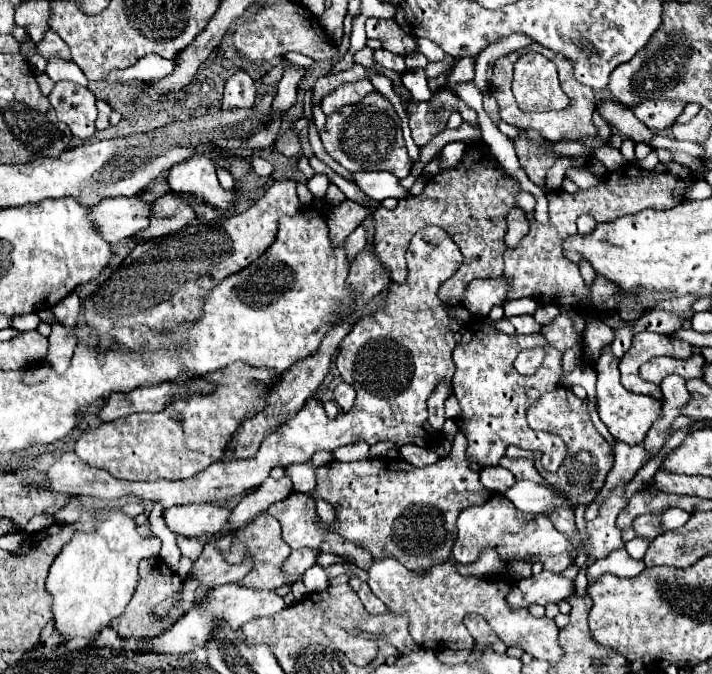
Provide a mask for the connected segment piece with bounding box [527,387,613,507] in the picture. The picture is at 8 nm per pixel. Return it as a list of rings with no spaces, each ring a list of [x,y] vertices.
[[[557,387],[553,391],[545,393],[543,397],[539,397],[527,409],[527,421],[529,421],[531,429],[561,435],[567,443],[567,449],[569,449],[569,457],[565,459],[565,463],[561,465],[561,469],[557,473],[547,473],[545,469],[542,469],[540,454],[536,454],[535,467],[539,469],[539,473],[551,485],[557,485],[557,489],[561,489],[561,493],[565,493],[575,507],[593,501],[595,493],[603,487],[605,477],[613,467],[613,455],[611,455],[611,449],[609,449],[605,437],[595,429],[595,425],[591,421],[589,401],[583,401],[583,399],[575,397],[571,389]]]

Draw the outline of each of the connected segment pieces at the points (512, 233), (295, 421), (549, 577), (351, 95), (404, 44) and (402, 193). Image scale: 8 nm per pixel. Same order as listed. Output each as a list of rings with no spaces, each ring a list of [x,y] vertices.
[[[511,207],[511,211],[507,213],[507,235],[505,235],[505,243],[507,245],[517,245],[521,241],[521,237],[525,237],[525,233],[529,231],[529,221],[525,211]]]
[[[425,227],[413,237],[407,251],[407,283],[391,283],[389,305],[379,309],[373,317],[361,319],[339,345],[337,369],[343,381],[357,391],[355,405],[349,413],[339,413],[335,419],[329,419],[323,404],[314,394],[293,419],[263,439],[255,457],[229,463],[217,461],[183,481],[131,483],[115,479],[101,469],[85,465],[73,451],[69,451],[51,465],[47,472],[47,487],[57,493],[91,495],[99,499],[135,495],[141,499],[159,501],[163,507],[207,501],[215,503],[259,487],[273,467],[305,463],[315,451],[321,449],[335,451],[341,445],[357,443],[361,439],[369,445],[387,439],[393,439],[397,445],[407,445],[413,437],[433,439],[433,431],[427,423],[425,401],[441,383],[451,385],[451,377],[455,373],[451,353],[461,337],[461,327],[467,325],[449,315],[449,309],[437,297],[437,290],[459,269],[461,259],[463,257],[457,243],[439,227]]]
[[[541,571],[529,579],[521,579],[513,593],[509,593],[509,605],[513,607],[529,607],[533,603],[547,605],[567,599],[575,593],[575,581],[567,579],[553,571]]]
[[[365,77],[363,79],[357,79],[357,83],[343,83],[335,91],[331,91],[329,95],[323,97],[323,101],[321,101],[323,113],[329,115],[335,109],[339,109],[341,105],[353,105],[361,97],[365,97],[365,93],[371,93],[371,91],[373,91],[373,85]]]
[[[367,19],[365,21],[365,31],[367,37],[373,39],[381,39],[383,47],[387,51],[395,51],[399,55],[407,55],[411,51],[417,51],[415,39],[411,35],[407,35],[403,29],[399,29],[395,19]]]
[[[377,171],[377,173],[353,173],[355,183],[365,191],[371,199],[383,201],[387,197],[405,199],[409,195],[409,189],[401,185],[401,179],[395,177],[389,171]]]

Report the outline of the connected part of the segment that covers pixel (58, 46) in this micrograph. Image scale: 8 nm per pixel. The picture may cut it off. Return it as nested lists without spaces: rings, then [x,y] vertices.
[[[47,31],[45,37],[37,43],[35,51],[45,57],[45,59],[51,59],[51,57],[61,57],[61,59],[71,59],[71,51],[69,51],[69,45],[53,31]]]

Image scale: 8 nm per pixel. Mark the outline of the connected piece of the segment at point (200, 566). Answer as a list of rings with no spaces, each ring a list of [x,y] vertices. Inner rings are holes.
[[[233,533],[205,543],[203,553],[193,563],[193,579],[183,583],[183,589],[181,589],[183,603],[195,601],[195,589],[199,585],[217,587],[217,585],[225,585],[229,581],[241,581],[241,577],[245,577],[253,569],[253,557],[249,557],[249,553],[245,553],[243,561],[237,565],[229,565],[225,561],[225,555],[229,553],[233,543],[235,543]]]

